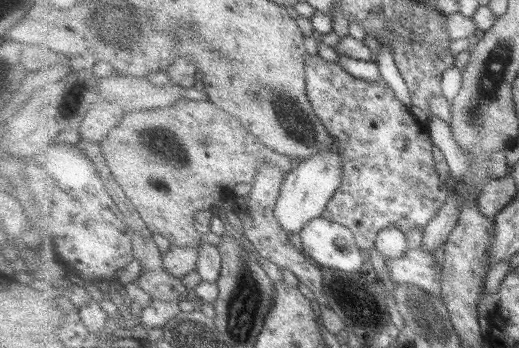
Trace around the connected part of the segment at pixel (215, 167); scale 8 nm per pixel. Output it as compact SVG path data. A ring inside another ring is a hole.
M183 98L169 108L154 109L151 112L153 114L149 120L143 120L137 112L129 112L121 126L115 126L101 142L101 150L116 182L137 207L145 224L154 234L168 238L173 245L200 248L205 236L195 228L195 214L199 210L209 210L214 204L219 205L225 196L223 190L233 190L239 183L253 184L259 169L268 162L278 164L285 174L294 169L291 157L279 154L263 144L238 118L224 112L209 100Z

